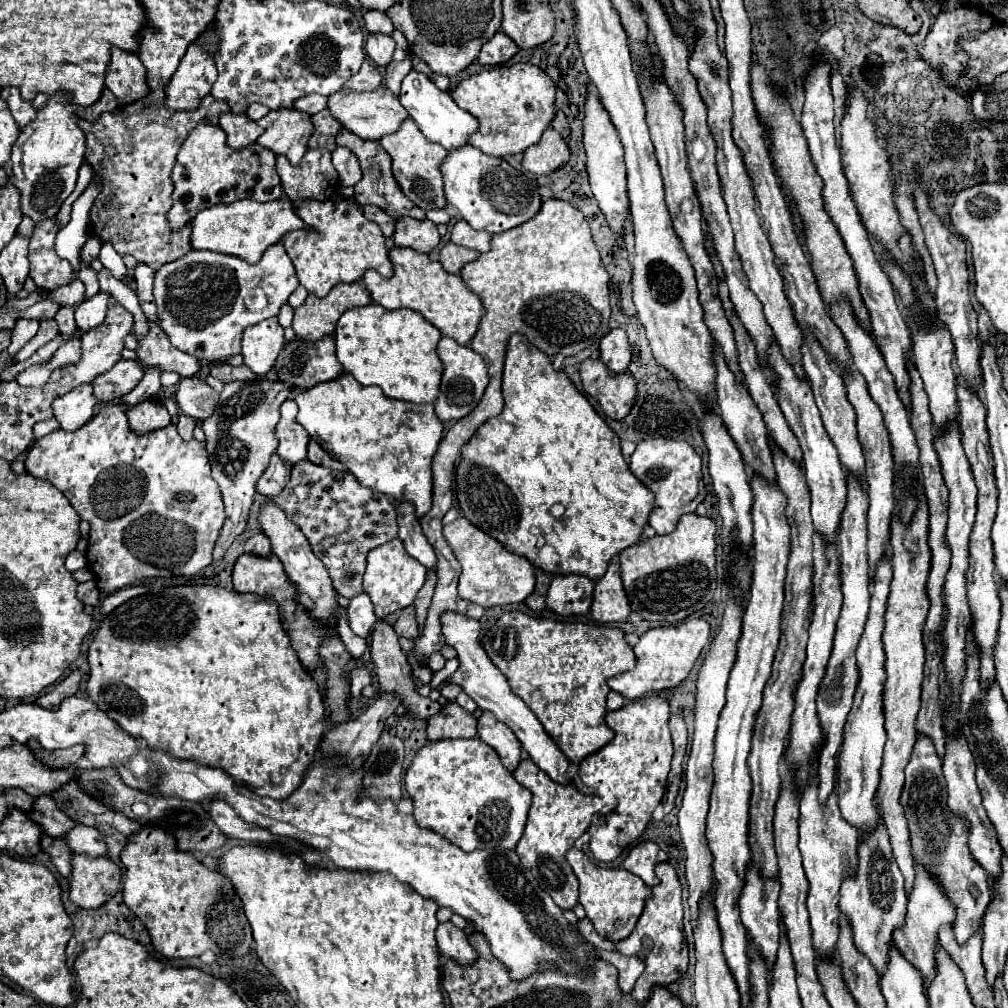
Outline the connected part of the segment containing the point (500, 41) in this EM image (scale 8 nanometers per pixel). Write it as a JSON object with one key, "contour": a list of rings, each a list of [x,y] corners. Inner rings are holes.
{"contour":[[[498,31],[498,35],[494,35],[488,43],[482,45],[478,61],[482,65],[498,65],[498,63],[508,61],[516,53],[518,53],[516,43],[508,35],[504,35],[502,31]]]}

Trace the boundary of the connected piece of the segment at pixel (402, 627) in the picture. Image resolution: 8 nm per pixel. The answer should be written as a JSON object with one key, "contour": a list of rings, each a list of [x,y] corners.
{"contour":[[[412,605],[400,611],[398,621],[394,623],[394,629],[396,629],[396,633],[400,637],[412,639],[412,641],[418,639],[418,623],[416,623],[416,613],[414,613],[414,607]]]}

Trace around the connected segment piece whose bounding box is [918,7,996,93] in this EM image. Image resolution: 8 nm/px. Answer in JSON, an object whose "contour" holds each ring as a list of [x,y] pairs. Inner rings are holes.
{"contour":[[[970,7],[970,9],[950,11],[950,13],[940,13],[940,15],[936,17],[936,23],[932,25],[928,37],[924,39],[924,43],[918,45],[918,51],[920,51],[922,57],[926,57],[926,61],[930,61],[930,65],[932,65],[934,69],[942,69],[940,73],[946,77],[946,81],[948,81],[950,85],[956,85],[956,87],[960,87],[962,93],[966,93],[968,87],[974,85],[974,83],[968,81],[966,77],[960,77],[962,69],[966,67],[966,53],[956,49],[956,39],[958,39],[960,35],[964,35],[964,33],[970,33],[970,31],[986,31],[986,29],[992,27],[994,23],[996,23],[996,21],[994,21],[990,15],[986,15],[984,11],[978,11],[978,9],[972,9],[972,7]]]}

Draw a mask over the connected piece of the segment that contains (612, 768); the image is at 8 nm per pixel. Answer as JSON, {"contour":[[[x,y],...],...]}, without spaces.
{"contour":[[[658,695],[628,701],[622,709],[606,713],[606,725],[614,731],[614,739],[580,761],[572,783],[582,793],[604,799],[604,813],[594,815],[588,827],[590,853],[596,861],[614,861],[628,843],[642,835],[656,805],[662,801],[672,761],[668,717],[670,707]]]}

